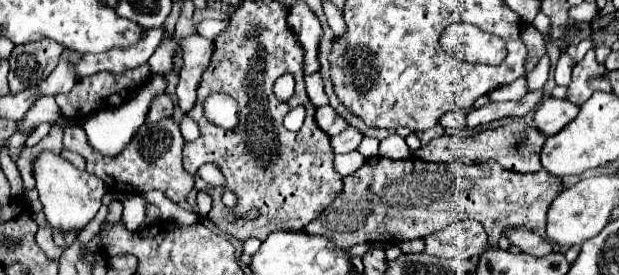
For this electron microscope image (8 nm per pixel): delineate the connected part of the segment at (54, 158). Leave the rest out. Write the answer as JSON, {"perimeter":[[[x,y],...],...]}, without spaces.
{"perimeter":[[[53,153],[39,155],[39,159],[35,161],[35,179],[37,179],[35,187],[39,191],[39,199],[43,203],[47,221],[53,229],[59,229],[63,237],[73,229],[79,235],[85,229],[85,225],[93,221],[93,217],[101,209],[101,197],[107,191],[105,183],[99,177],[75,169],[67,159]]]}

